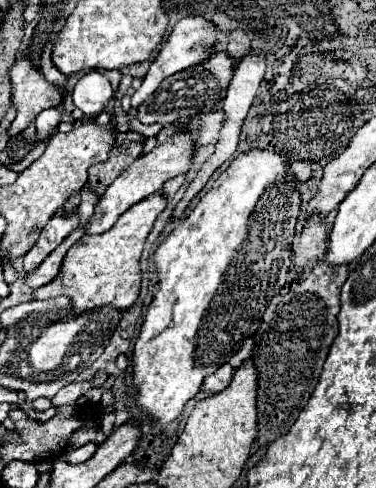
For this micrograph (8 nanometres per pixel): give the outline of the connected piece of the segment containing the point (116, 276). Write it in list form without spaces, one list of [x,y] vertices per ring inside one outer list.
[[[154,193],[138,203],[134,203],[128,211],[124,211],[112,229],[102,235],[84,235],[78,243],[74,243],[60,267],[60,273],[46,283],[44,287],[34,291],[34,299],[52,299],[66,295],[72,303],[72,315],[80,315],[98,307],[112,305],[118,311],[126,311],[138,297],[140,291],[140,253],[144,241],[154,225],[158,213],[166,207],[166,197]]]

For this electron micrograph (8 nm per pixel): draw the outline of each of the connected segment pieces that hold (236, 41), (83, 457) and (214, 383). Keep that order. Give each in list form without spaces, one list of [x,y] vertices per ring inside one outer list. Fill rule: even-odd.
[[[242,29],[232,31],[230,33],[230,41],[228,41],[228,53],[234,59],[240,59],[248,49],[250,49],[250,39],[248,39],[246,31],[242,31]]]
[[[86,443],[86,445],[78,447],[76,451],[68,453],[68,455],[66,455],[66,461],[70,461],[70,463],[86,463],[86,461],[94,455],[96,447],[98,447],[96,443]]]
[[[226,363],[226,365],[222,365],[214,375],[210,375],[210,377],[206,377],[204,379],[204,391],[210,391],[210,393],[218,393],[218,391],[222,391],[222,389],[226,389],[228,385],[230,385],[230,379],[232,379],[232,373],[234,373],[234,369]]]

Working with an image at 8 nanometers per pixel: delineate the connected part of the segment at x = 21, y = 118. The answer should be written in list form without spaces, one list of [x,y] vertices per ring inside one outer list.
[[[28,59],[18,61],[10,69],[10,85],[12,85],[12,107],[16,107],[16,119],[10,123],[8,135],[16,135],[26,129],[28,123],[44,109],[56,107],[62,101],[60,89],[48,85],[44,75],[34,69]]]

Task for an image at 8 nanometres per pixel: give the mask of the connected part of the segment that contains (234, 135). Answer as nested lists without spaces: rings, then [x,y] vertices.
[[[248,51],[248,53],[240,59],[240,63],[236,65],[234,77],[232,77],[232,81],[230,81],[230,85],[228,85],[228,93],[226,93],[226,97],[224,97],[224,101],[222,101],[224,121],[222,121],[222,127],[220,127],[220,137],[218,137],[216,149],[214,149],[214,153],[204,161],[204,165],[200,167],[200,171],[198,171],[196,177],[192,179],[192,183],[188,185],[184,197],[182,197],[182,199],[178,201],[178,205],[174,207],[172,219],[180,217],[180,215],[184,213],[184,209],[186,209],[188,203],[194,199],[194,195],[198,195],[198,193],[202,191],[202,187],[208,183],[210,175],[212,175],[226,159],[230,159],[230,157],[234,155],[236,145],[238,145],[240,127],[242,127],[242,123],[244,123],[244,119],[246,119],[246,115],[248,115],[248,109],[250,109],[250,105],[252,105],[252,101],[254,101],[254,95],[256,95],[256,91],[258,91],[258,87],[260,87],[260,81],[262,81],[262,77],[264,77],[264,71],[266,71],[266,57],[264,57],[264,53],[256,53],[256,51]]]

